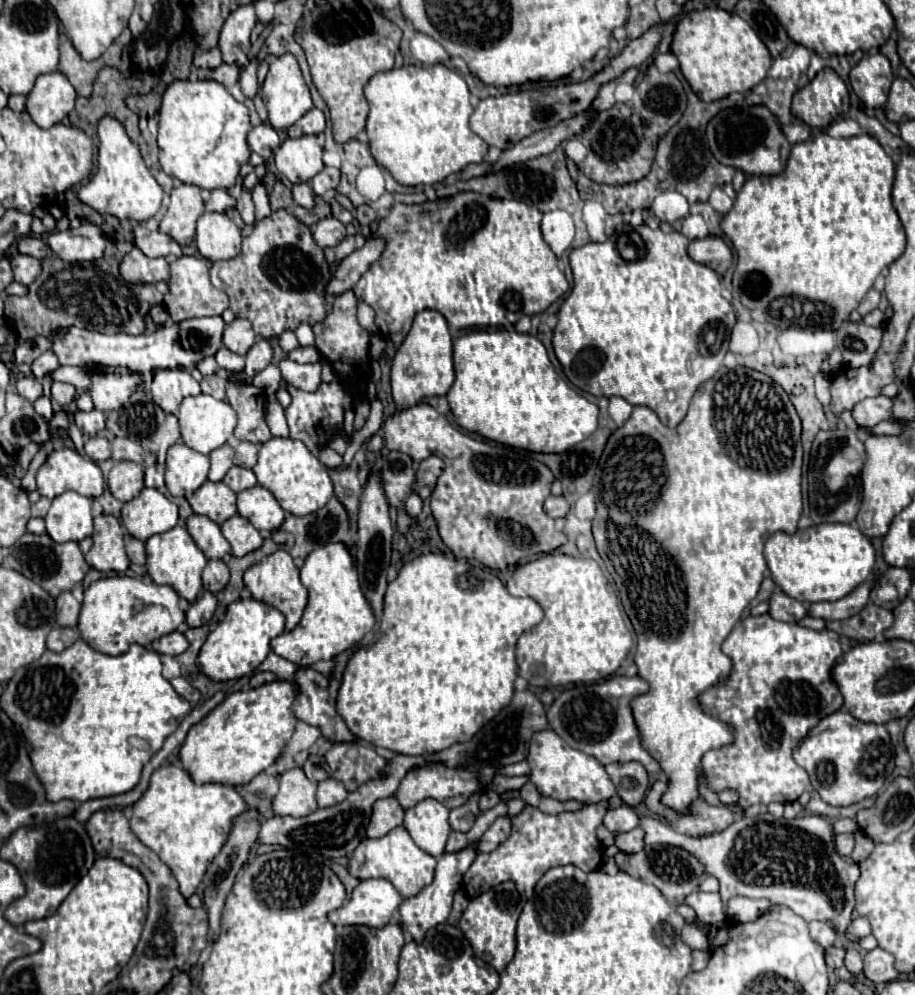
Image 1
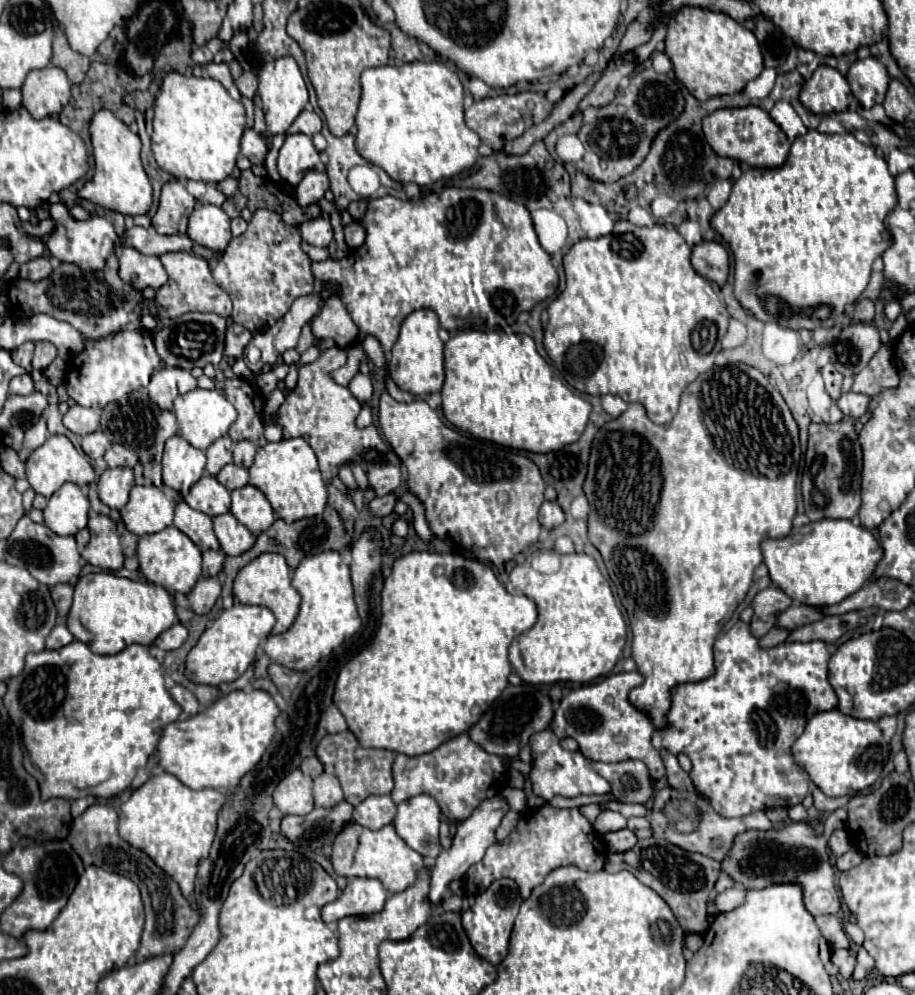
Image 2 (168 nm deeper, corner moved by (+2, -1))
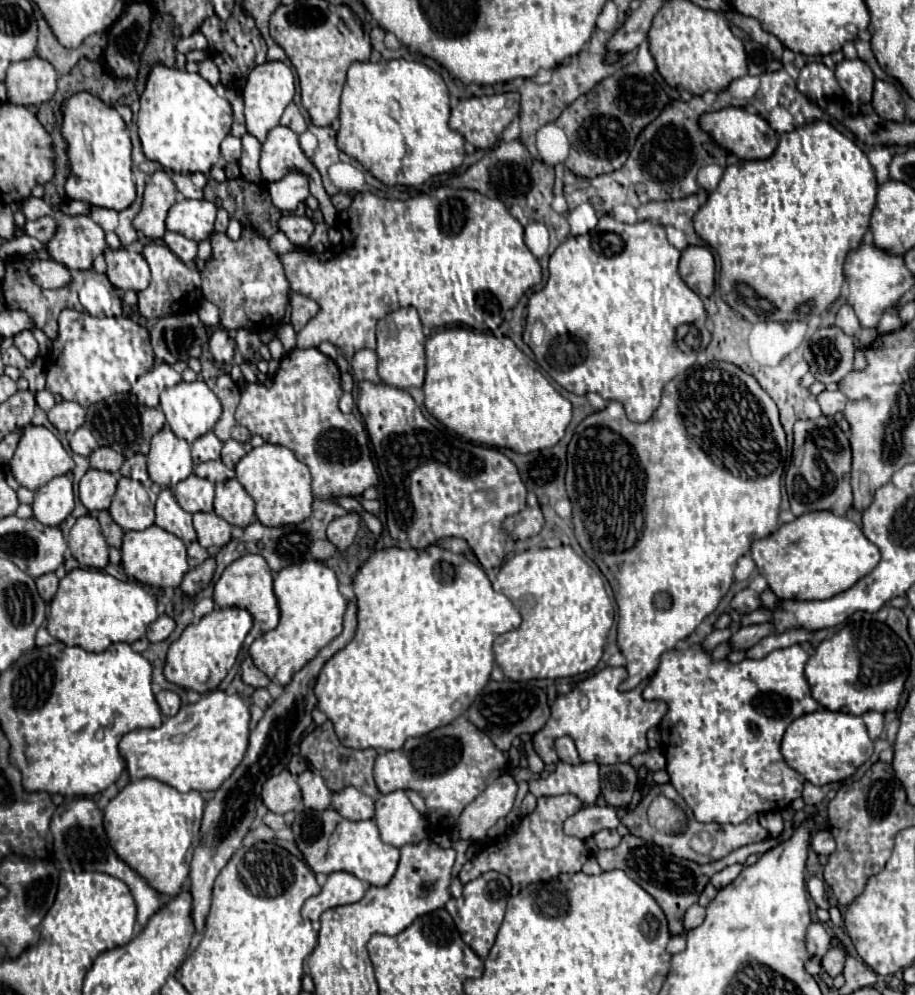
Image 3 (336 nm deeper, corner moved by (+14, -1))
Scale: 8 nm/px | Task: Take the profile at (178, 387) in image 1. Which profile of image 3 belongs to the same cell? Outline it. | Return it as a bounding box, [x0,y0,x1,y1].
[133,363,181,407]

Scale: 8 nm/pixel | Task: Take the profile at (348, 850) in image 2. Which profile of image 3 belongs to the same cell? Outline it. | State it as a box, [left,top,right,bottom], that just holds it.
[293,809,399,887]

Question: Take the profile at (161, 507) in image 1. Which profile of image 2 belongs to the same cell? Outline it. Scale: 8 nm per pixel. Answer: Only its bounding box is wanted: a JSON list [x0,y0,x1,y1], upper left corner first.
[121,485,175,535]

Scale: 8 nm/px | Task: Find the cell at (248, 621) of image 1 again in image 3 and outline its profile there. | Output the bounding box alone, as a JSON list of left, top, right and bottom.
[165,607,253,693]

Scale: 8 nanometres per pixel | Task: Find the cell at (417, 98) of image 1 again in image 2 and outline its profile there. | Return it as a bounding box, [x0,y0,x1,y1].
[355,61,481,185]

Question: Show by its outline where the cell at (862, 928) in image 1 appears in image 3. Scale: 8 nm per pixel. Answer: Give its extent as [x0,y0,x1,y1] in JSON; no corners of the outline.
[807,876,831,910]

